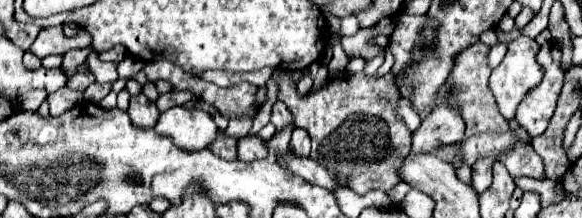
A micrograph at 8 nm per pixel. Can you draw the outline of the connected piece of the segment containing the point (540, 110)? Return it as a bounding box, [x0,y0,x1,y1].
[516,41,564,137]

